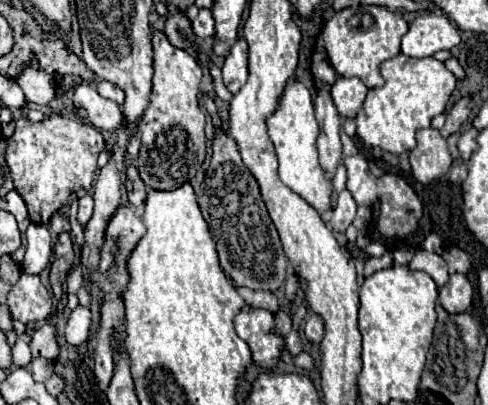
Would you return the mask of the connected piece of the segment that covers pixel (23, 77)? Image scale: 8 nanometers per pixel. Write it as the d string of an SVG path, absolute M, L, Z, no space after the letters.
M24 68L24 72L16 78L18 86L24 90L30 104L48 104L54 96L54 78L36 70L36 68Z

